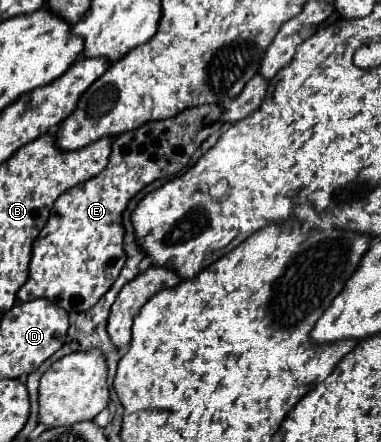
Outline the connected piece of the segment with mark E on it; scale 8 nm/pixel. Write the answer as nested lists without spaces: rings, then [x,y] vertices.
[[[200,105],[190,107],[186,111],[180,111],[178,115],[154,123],[146,123],[138,127],[138,131],[126,131],[118,135],[112,143],[110,161],[104,167],[102,173],[96,177],[68,189],[62,193],[52,209],[52,215],[44,229],[40,231],[34,249],[32,249],[32,261],[30,261],[30,277],[20,287],[18,299],[30,301],[38,297],[52,299],[58,307],[66,311],[88,311],[98,299],[112,287],[112,283],[118,279],[124,263],[126,263],[126,251],[124,251],[124,225],[122,225],[122,211],[126,209],[128,201],[142,191],[148,183],[164,177],[174,175],[180,169],[184,169],[192,157],[192,153],[216,131],[222,129],[222,107],[220,105]]]

